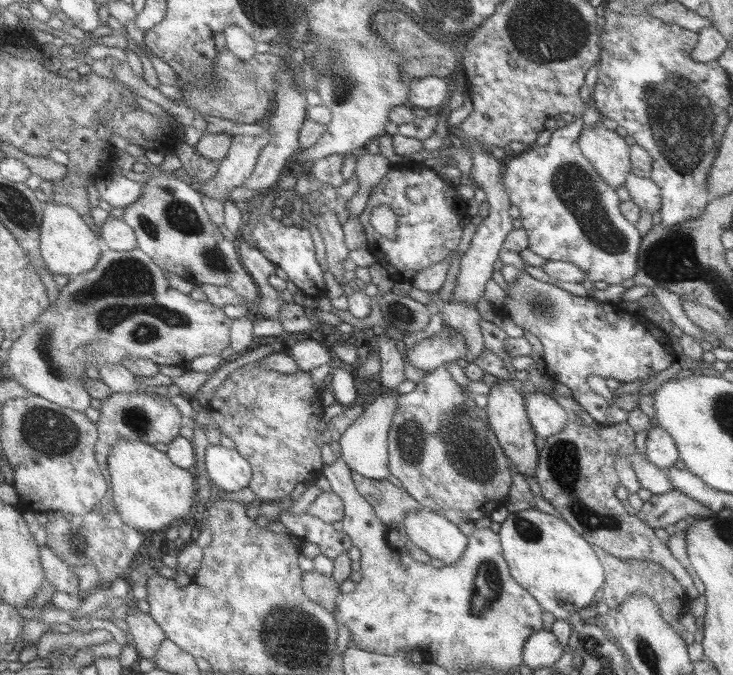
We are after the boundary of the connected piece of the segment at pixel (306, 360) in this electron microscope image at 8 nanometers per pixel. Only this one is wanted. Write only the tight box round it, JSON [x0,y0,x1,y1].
[287,338,332,372]

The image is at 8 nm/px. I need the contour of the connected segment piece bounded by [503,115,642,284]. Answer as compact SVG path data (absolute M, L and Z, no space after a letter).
M574 116L573 123L562 123L552 133L546 146L536 146L516 157L508 157L503 162L503 185L508 193L511 206L520 210L522 227L529 238L529 249L547 261L569 262L582 270L586 282L606 282L621 284L630 280L638 270L638 253L641 249L641 236L636 225L628 222L621 213L621 203L612 186L608 186L603 178L594 171L590 162L581 154L578 146L580 133L583 131L581 116Z

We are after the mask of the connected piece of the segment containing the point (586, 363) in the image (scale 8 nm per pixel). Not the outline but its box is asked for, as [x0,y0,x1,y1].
[504,271,676,425]

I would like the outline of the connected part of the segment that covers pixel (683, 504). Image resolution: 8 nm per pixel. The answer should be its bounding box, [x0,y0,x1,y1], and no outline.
[636,490,714,529]

